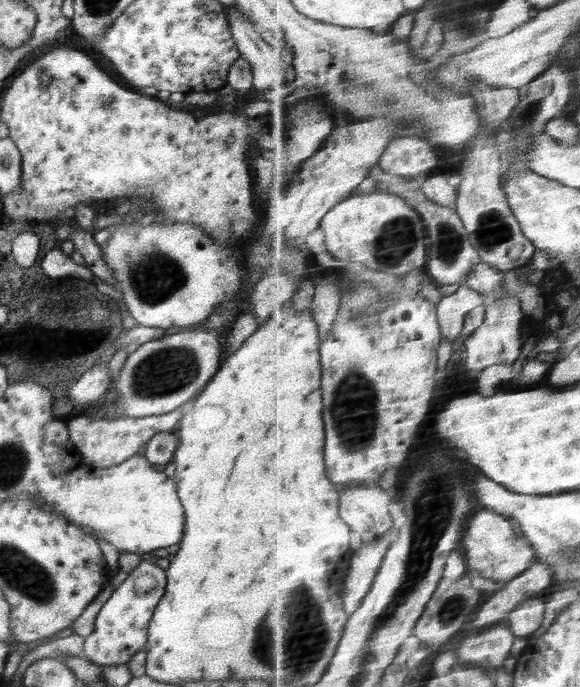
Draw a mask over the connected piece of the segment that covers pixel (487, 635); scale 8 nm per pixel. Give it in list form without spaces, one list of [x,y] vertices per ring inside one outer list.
[[[504,626],[490,627],[474,638],[464,640],[462,648],[458,649],[458,663],[501,670],[510,658],[510,648],[514,637],[512,631]]]

